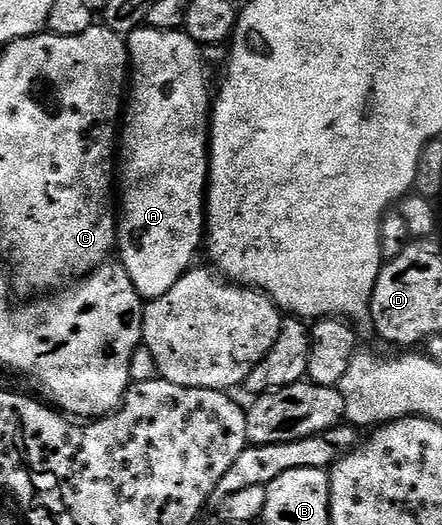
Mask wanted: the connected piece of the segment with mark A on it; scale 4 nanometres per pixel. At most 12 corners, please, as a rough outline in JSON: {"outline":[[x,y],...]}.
{"outline":[[128,33],[115,252],[142,301],[207,236],[211,88]]}

